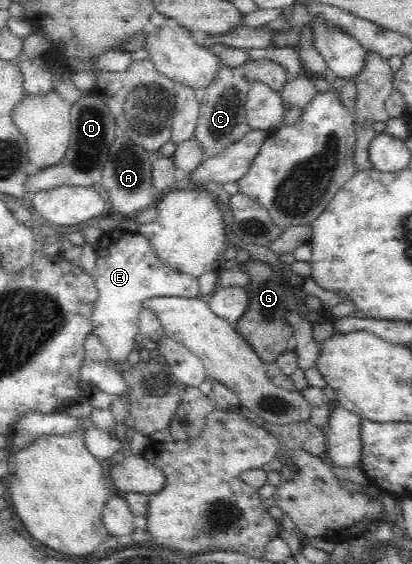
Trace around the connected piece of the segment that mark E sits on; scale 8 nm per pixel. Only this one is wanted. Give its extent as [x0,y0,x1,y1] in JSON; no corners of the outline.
[90,229,201,364]

